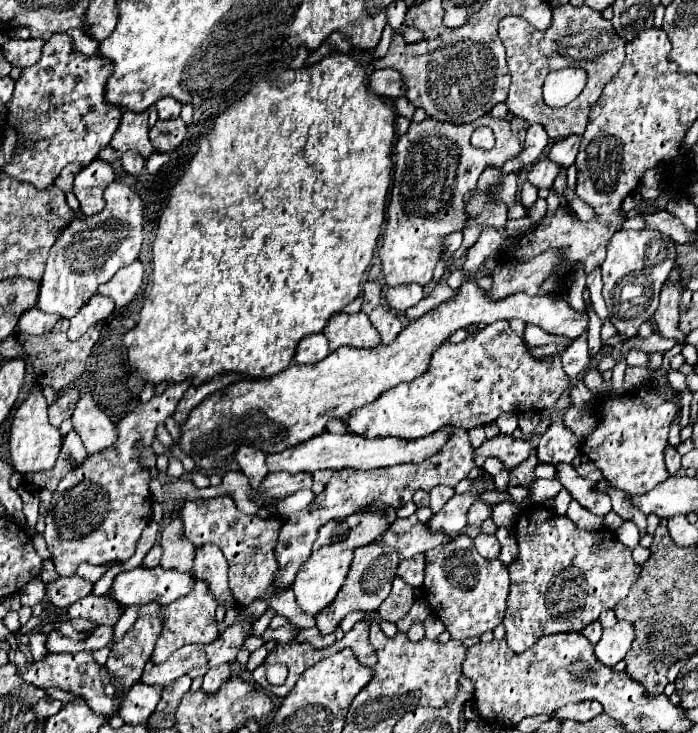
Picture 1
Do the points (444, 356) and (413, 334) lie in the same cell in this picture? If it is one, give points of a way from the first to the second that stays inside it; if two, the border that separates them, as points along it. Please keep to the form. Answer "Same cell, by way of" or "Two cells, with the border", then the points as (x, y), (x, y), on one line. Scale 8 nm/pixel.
Two cells, with the border (372, 403), (383, 392), (425, 375), (435, 350), (441, 344), (449, 341)

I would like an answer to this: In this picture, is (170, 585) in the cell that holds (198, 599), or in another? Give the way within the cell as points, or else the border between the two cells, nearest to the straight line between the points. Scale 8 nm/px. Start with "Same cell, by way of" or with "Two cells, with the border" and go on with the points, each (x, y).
Two cells, with the border (138, 605), (157, 603), (165, 606), (165, 604), (172, 604), (175, 600), (181, 599), (181, 596), (189, 595), (196, 580)

